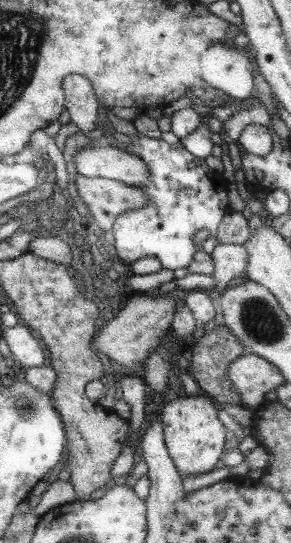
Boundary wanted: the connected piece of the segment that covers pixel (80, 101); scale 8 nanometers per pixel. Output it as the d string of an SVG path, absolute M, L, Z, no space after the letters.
M73 74L63 80L64 108L79 132L93 130L97 118L98 100L94 95L91 83L83 76Z

